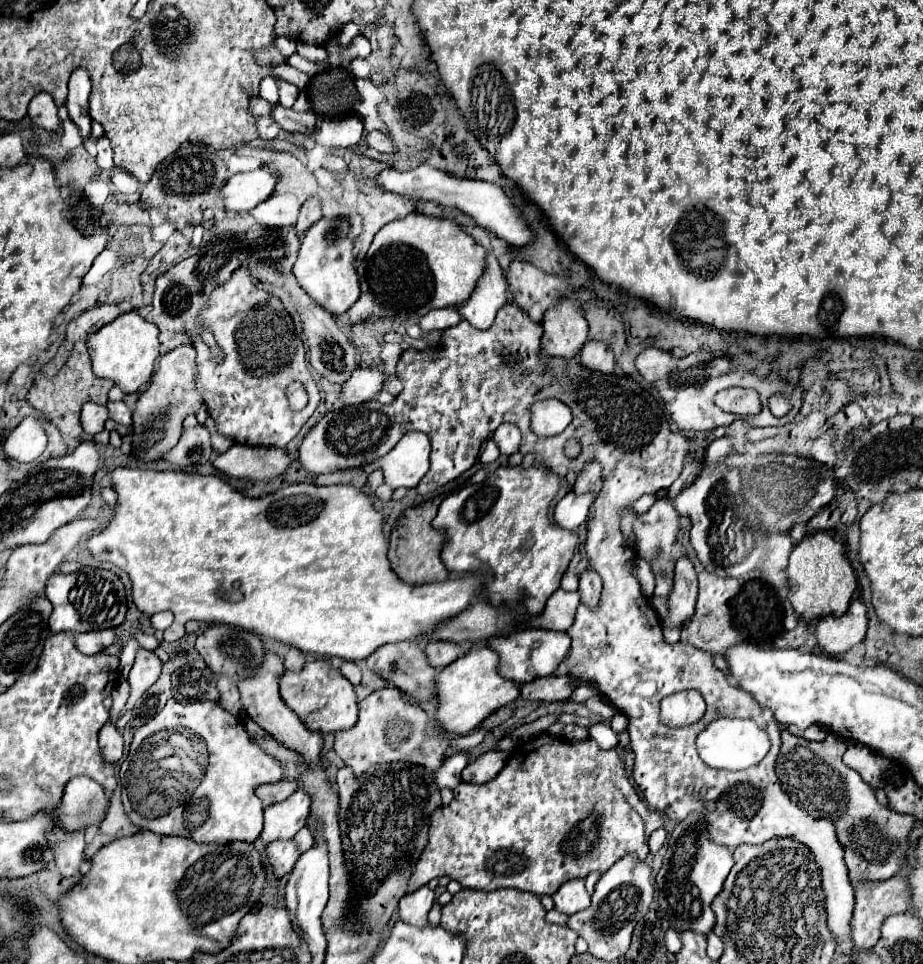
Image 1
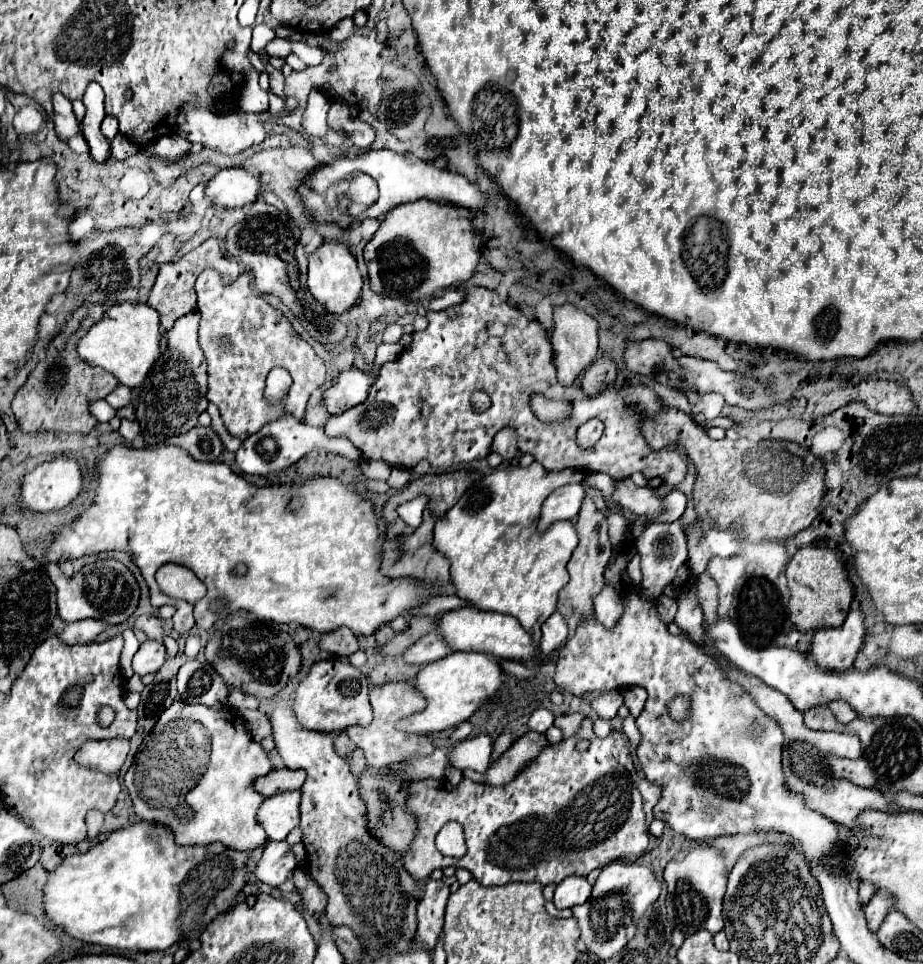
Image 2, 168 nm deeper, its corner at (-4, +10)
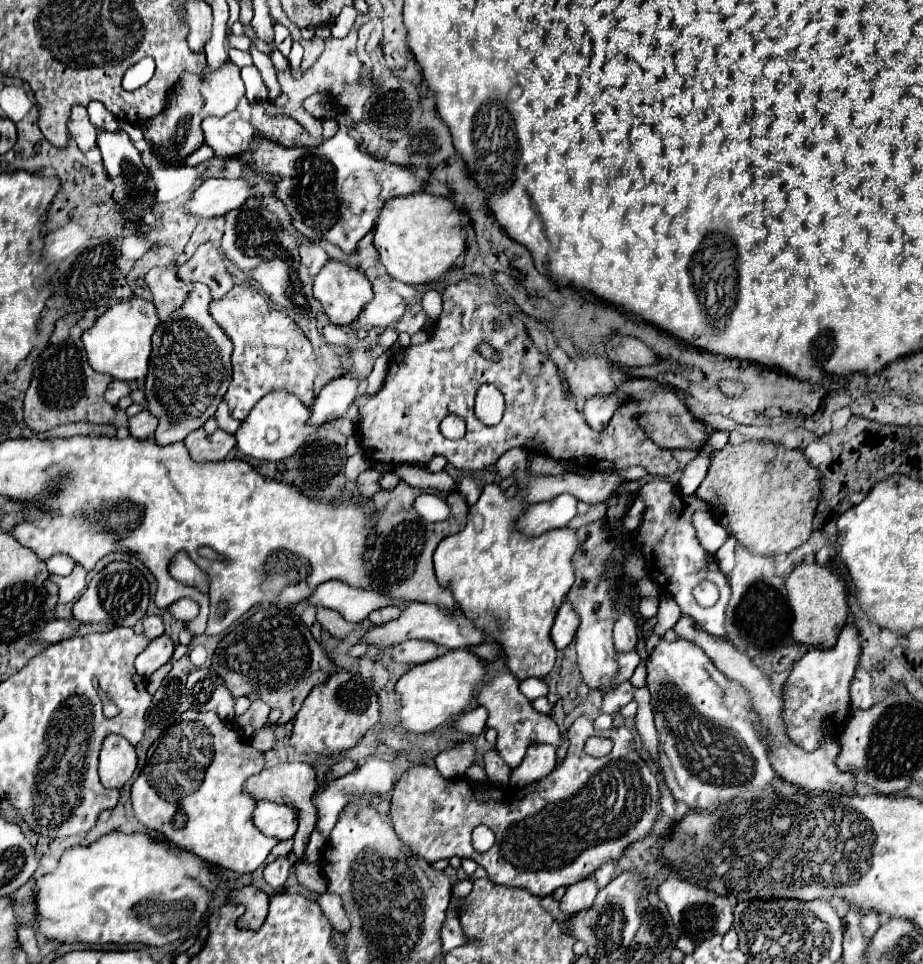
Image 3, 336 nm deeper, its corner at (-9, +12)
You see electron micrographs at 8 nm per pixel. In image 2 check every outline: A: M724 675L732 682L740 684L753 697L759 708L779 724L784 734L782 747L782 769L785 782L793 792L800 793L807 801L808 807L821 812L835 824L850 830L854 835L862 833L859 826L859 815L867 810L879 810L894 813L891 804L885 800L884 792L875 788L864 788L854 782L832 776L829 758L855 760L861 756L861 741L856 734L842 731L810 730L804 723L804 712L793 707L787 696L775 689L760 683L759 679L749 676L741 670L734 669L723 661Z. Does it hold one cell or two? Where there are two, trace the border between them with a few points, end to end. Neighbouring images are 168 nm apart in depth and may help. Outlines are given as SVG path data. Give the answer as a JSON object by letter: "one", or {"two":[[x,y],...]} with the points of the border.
{"A":"one"}

